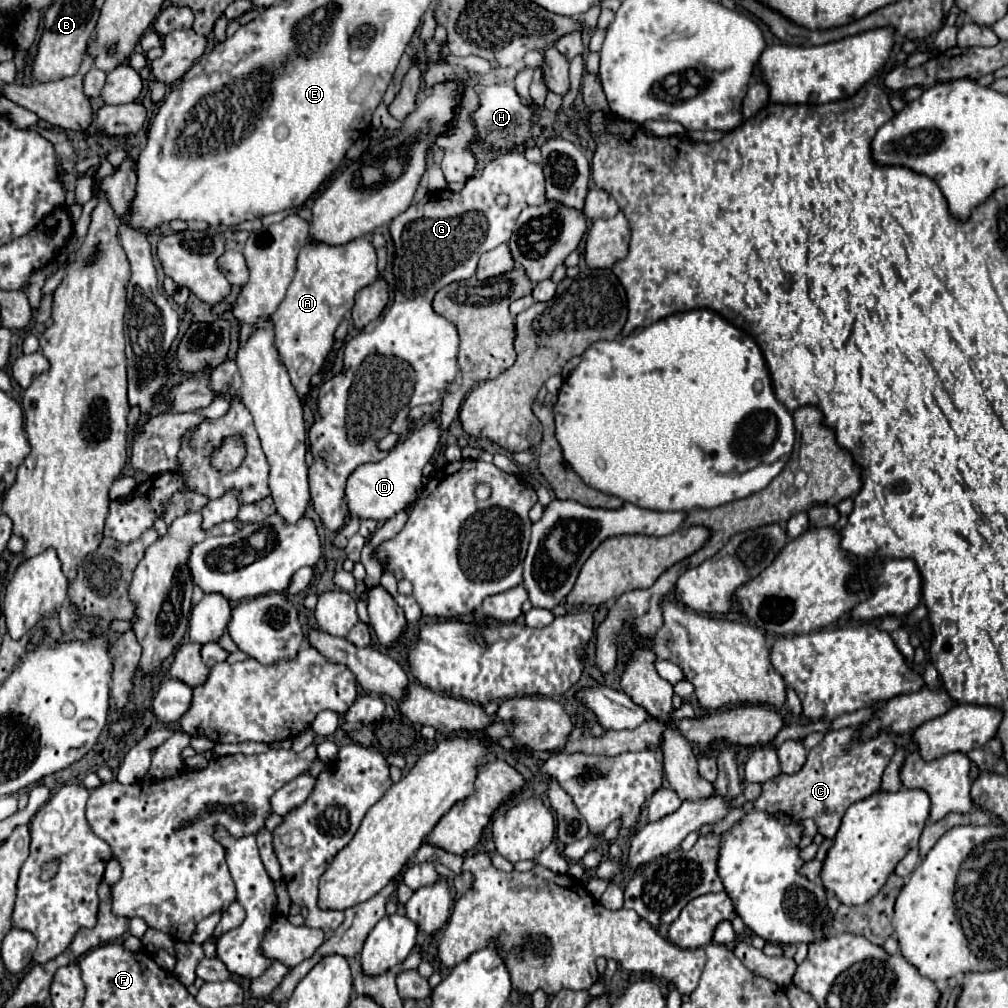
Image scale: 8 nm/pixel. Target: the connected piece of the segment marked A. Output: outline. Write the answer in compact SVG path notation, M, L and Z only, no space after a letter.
M357 238L343 246L309 240L301 248L297 272L289 284L287 296L273 314L277 332L275 344L299 396L309 392L309 380L319 372L323 360L333 348L333 332L341 324L345 312L353 308L355 294L363 286L375 282L377 276L377 252L369 238Z

